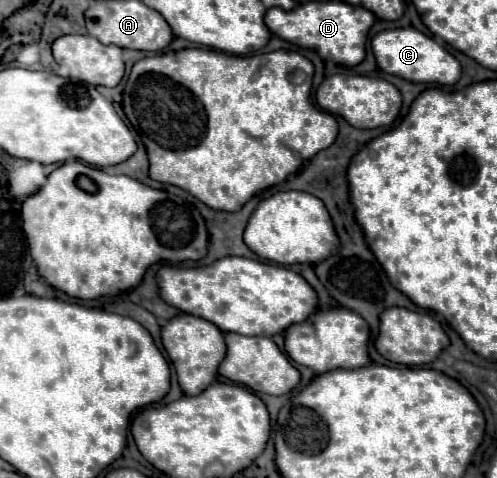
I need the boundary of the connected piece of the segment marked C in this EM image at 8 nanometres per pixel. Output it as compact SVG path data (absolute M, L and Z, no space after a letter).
M389 29L381 31L371 39L371 49L375 53L377 65L381 71L403 77L413 83L437 83L437 85L455 85L461 75L459 61L445 51L435 39L423 35L421 31L407 29Z

